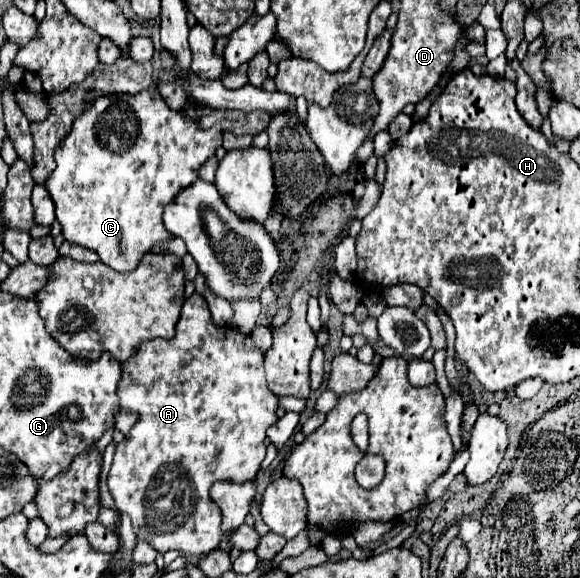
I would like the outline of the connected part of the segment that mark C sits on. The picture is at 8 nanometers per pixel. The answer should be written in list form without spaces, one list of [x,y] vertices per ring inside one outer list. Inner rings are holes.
[[[150,86],[136,96],[110,94],[86,102],[82,114],[72,122],[70,132],[62,138],[54,154],[56,168],[44,182],[56,204],[56,220],[62,226],[64,238],[94,250],[106,266],[112,266],[118,272],[134,270],[142,254],[150,252],[154,244],[174,238],[162,222],[162,210],[174,202],[178,192],[196,182],[200,166],[214,156],[220,144],[222,130],[218,130],[218,126],[200,130],[182,112],[170,110],[156,86]]]

